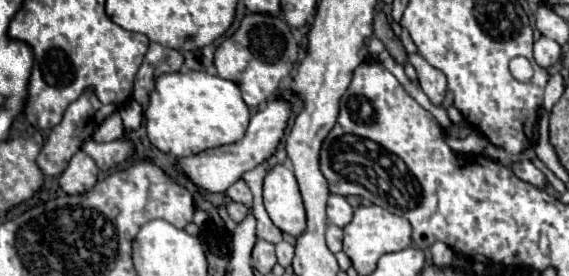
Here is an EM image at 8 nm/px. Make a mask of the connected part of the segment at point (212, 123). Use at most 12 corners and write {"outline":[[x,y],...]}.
{"outline":[[180,70],[156,80],[148,140],[182,158],[240,140],[234,82]]}

